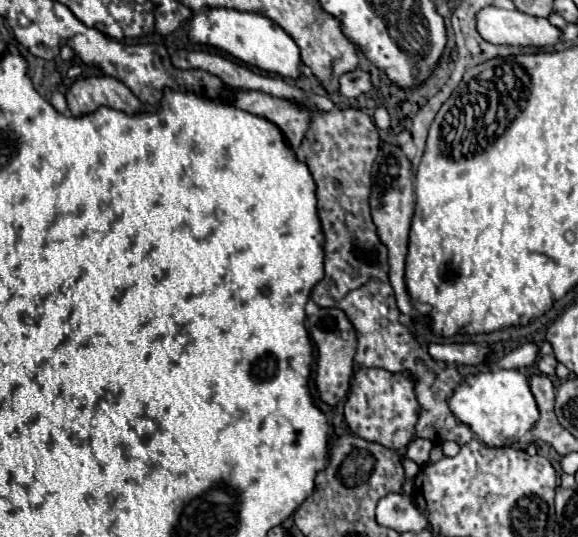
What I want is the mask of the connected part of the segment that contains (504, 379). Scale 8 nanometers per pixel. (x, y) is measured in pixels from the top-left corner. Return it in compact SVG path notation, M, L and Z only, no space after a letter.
M491 370L467 376L449 398L451 412L479 436L487 446L511 446L523 438L539 420L539 408L531 396L527 376L519 370Z

